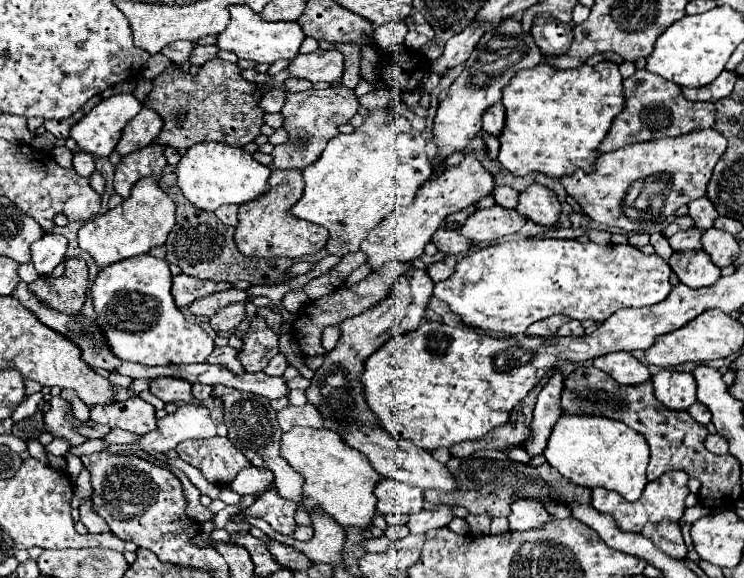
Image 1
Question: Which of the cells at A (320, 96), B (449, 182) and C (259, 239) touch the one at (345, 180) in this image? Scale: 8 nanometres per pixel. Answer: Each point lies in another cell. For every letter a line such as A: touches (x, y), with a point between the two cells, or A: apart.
A: touches (322, 151)
B: touches (393, 209)
C: touches (302, 218)

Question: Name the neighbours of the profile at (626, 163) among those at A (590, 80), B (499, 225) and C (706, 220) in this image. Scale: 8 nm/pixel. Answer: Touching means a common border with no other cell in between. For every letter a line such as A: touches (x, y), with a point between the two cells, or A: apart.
A: touches (582, 169)
B: apart
C: touches (696, 199)

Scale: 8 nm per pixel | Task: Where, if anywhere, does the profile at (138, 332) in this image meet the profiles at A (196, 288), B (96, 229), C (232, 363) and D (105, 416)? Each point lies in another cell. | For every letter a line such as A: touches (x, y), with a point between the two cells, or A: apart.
A: touches (172, 294)
B: touches (125, 259)
C: touches (210, 354)
D: apart

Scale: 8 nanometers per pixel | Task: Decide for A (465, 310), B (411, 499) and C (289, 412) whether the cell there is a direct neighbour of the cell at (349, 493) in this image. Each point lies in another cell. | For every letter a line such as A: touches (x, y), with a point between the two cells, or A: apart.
A: apart
B: touches (374, 494)
C: touches (305, 426)

